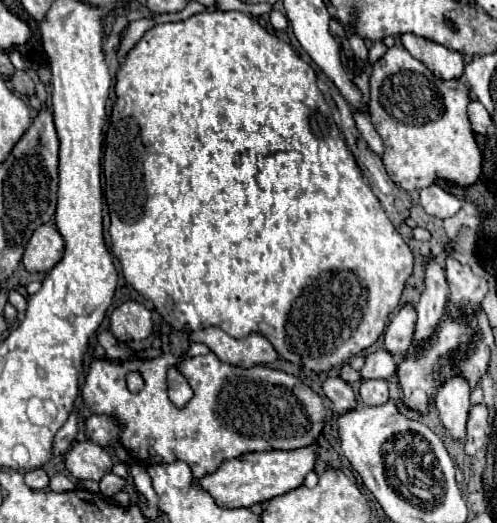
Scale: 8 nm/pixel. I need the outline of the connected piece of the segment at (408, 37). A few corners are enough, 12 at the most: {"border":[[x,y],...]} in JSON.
{"border":[[413,33],[403,47],[437,77],[457,79],[463,55]]}

